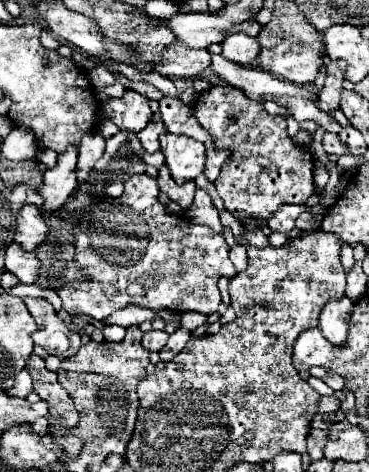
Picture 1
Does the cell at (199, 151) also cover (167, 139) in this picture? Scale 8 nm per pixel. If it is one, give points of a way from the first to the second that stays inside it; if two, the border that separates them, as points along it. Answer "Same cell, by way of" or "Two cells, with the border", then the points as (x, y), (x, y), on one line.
Same cell, by way of (179, 155)

